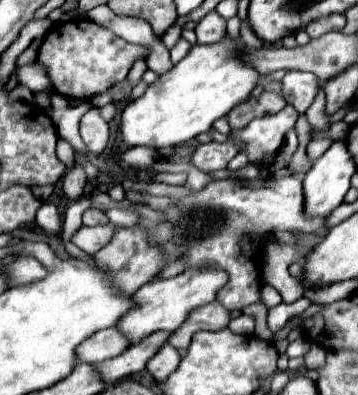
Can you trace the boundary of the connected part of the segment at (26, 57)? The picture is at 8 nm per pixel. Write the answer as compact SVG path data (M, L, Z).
M37 38L19 58L17 58L17 66L25 66L25 64L31 64L35 58L37 58L37 50L41 46L41 38Z

